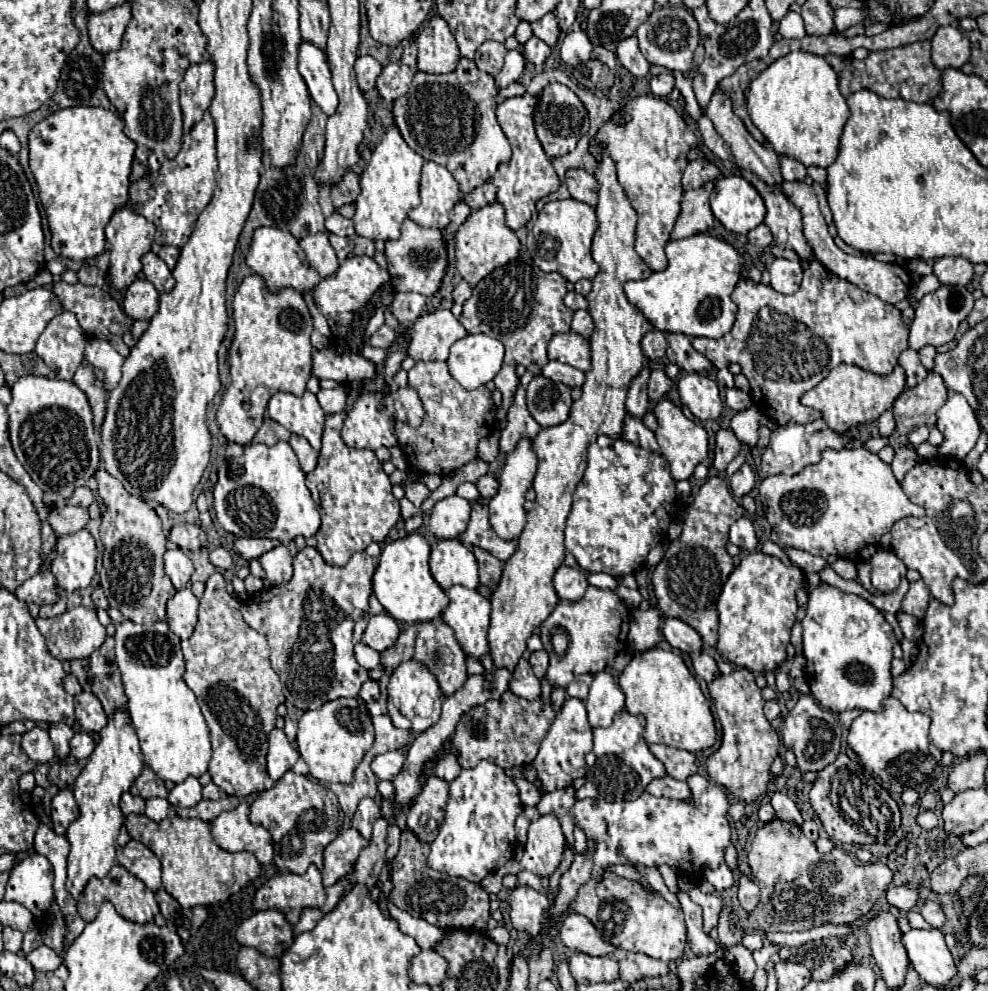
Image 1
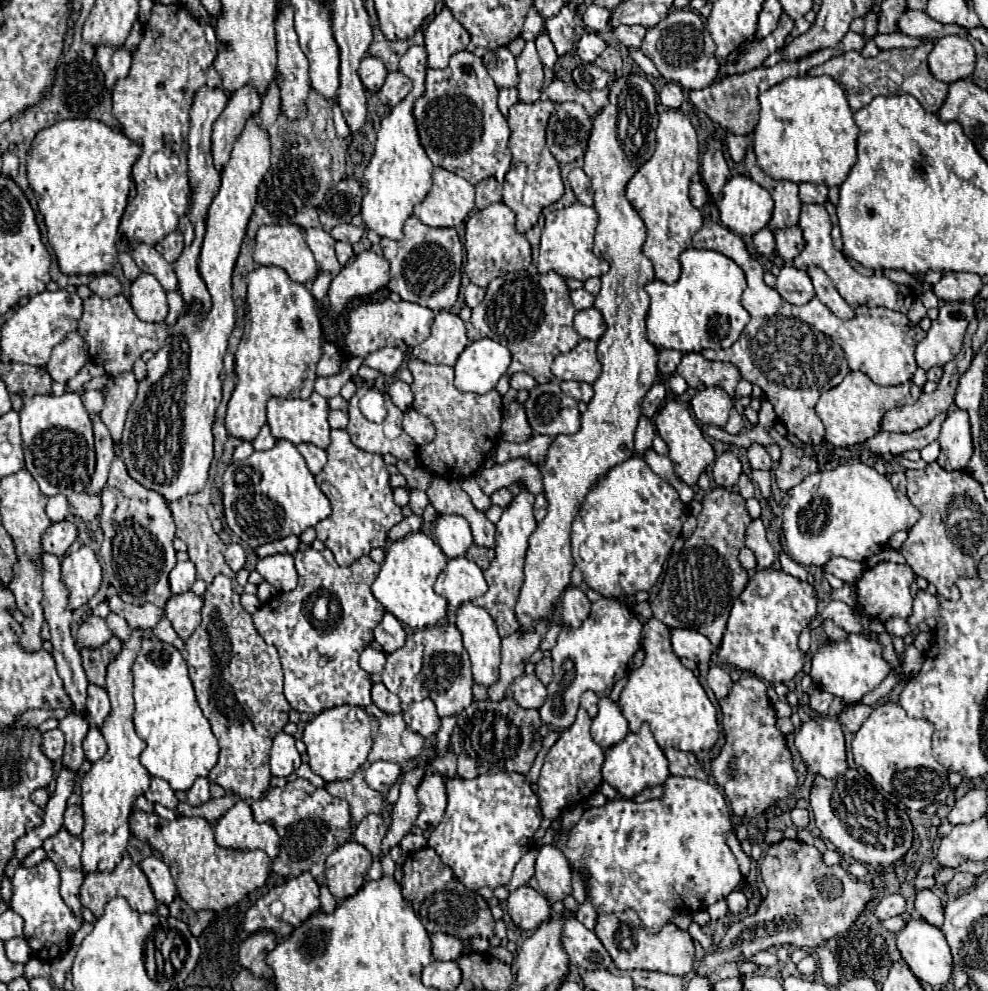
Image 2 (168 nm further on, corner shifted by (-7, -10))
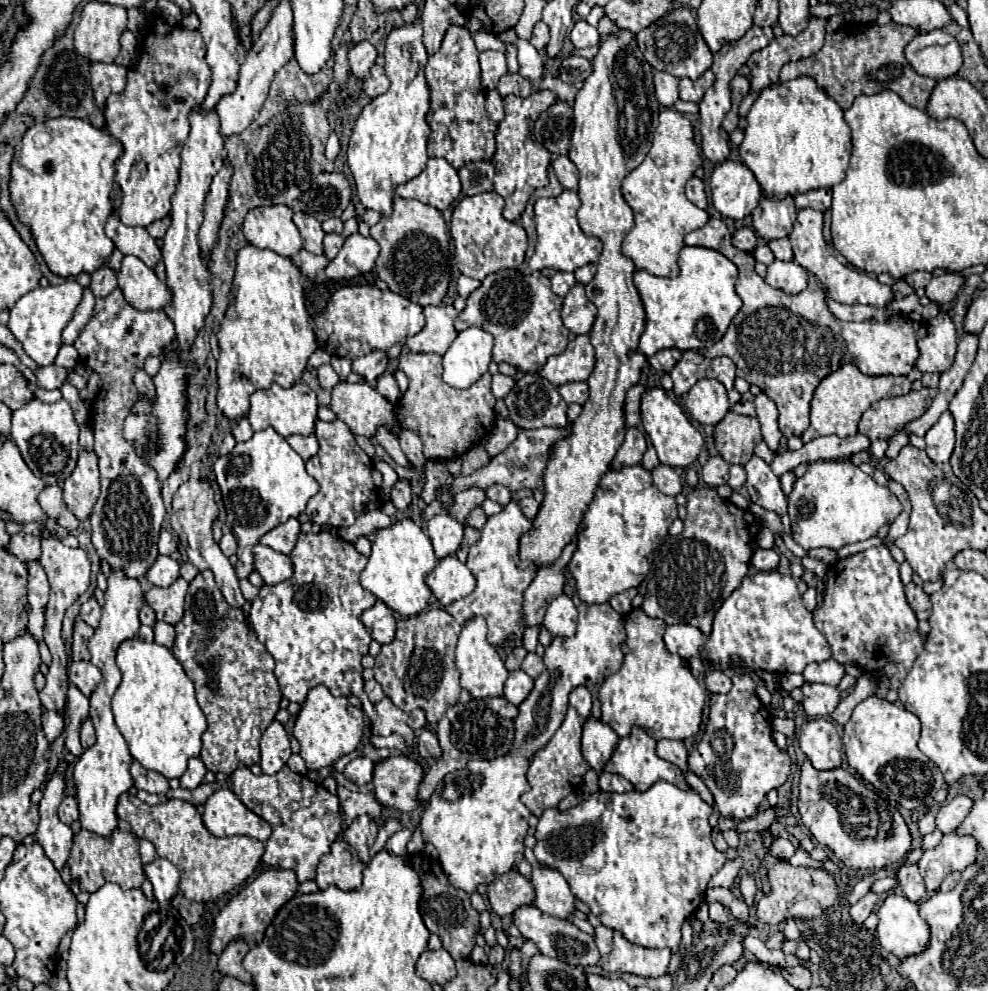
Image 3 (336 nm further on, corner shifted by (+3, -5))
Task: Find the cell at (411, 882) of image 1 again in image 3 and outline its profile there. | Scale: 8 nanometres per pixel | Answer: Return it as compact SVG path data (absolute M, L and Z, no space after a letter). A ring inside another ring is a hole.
M416 854L416 856L412 856L412 864L414 864L416 872L420 874L420 880L424 886L424 894L420 900L420 914L424 918L426 928L430 932L434 932L436 936L440 936L444 948L450 952L450 956L454 960L468 958L468 954L472 952L472 948L476 944L476 930L478 930L478 916L480 916L470 906L470 894L464 890L458 890L450 884L450 880L442 872L438 860L424 856L424 854Z

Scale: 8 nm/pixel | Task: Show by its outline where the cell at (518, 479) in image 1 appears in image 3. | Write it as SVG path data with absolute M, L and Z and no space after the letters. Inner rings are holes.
M514 500L506 504L500 514L490 516L486 526L482 528L482 538L474 546L470 546L468 560L466 560L466 566L476 578L476 590L470 596L456 600L444 608L460 624L466 624L472 616L482 616L488 624L488 642L496 650L500 650L500 646L508 638L520 640L526 630L522 624L522 616L524 616L522 598L524 598L524 590L534 580L538 568L534 564L530 564L528 568L518 566L520 564L518 542L530 530L532 530L532 522L522 514L520 506Z

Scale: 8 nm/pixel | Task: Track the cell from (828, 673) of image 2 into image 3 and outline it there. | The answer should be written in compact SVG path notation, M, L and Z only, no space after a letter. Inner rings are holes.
M826 660L822 664L810 664L804 668L802 672L804 680L806 682L820 682L820 684L832 684L832 686L838 686L838 682L842 680L844 676L844 666L838 664L836 660Z

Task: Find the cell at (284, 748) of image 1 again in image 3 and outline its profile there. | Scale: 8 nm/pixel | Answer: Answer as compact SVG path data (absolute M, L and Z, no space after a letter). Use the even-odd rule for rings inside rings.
M272 722L260 738L260 768L264 774L276 774L290 758L290 738L280 722Z

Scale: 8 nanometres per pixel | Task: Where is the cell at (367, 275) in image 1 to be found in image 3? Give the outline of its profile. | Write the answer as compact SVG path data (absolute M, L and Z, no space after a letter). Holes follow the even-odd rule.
M354 232L344 240L338 256L326 266L326 276L330 280L344 280L354 278L362 272L370 272L378 258L378 252L380 246L374 238Z

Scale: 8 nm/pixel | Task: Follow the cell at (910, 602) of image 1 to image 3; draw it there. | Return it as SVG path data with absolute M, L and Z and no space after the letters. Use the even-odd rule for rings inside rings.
M914 582L906 584L906 586L904 586L904 592L906 592L908 604L910 604L912 610L916 612L918 620L928 620L928 616L932 614L932 604L930 604L928 594L926 594L920 586L916 586Z

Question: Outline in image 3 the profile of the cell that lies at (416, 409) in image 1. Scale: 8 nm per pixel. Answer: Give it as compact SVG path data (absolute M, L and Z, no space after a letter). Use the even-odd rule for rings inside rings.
M402 430L402 434L400 434L400 446L402 446L406 458L410 460L410 464L414 468L422 468L426 464L426 456L422 452L422 440L420 440L420 436L416 432Z

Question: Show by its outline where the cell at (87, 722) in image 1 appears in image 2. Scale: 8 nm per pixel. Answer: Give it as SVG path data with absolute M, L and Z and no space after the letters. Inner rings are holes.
M88 685L88 701L86 701L86 713L82 711L74 711L78 713L90 727L102 727L106 717L110 715L110 699L106 689L96 687L96 685Z

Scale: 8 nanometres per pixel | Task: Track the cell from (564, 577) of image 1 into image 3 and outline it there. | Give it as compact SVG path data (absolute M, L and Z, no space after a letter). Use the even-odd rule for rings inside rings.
M562 594L550 602L544 616L544 626L552 636L568 638L576 634L576 620L578 620L578 610L572 598Z

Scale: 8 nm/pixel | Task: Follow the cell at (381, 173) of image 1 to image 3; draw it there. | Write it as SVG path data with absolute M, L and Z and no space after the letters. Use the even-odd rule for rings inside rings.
M412 22L400 28L392 28L386 36L384 70L390 80L388 92L370 100L354 122L350 144L346 152L348 168L356 182L356 192L366 208L380 214L392 212L392 186L404 184L418 176L426 168L426 140L428 122L426 114L430 108L430 88L424 78L424 66L428 60L422 44L422 24Z

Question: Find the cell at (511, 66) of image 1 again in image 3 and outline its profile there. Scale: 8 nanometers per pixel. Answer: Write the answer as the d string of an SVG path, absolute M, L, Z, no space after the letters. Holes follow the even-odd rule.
M496 90L486 92L486 112L488 118L494 126L498 126L504 120L504 106L502 106L502 96Z

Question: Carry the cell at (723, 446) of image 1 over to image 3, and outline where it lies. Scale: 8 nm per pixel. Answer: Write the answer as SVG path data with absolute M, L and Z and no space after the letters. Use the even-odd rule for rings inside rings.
M714 456L706 462L706 466L702 468L702 480L706 482L706 486L710 488L718 488L722 484L728 482L728 462L724 462L722 456Z

